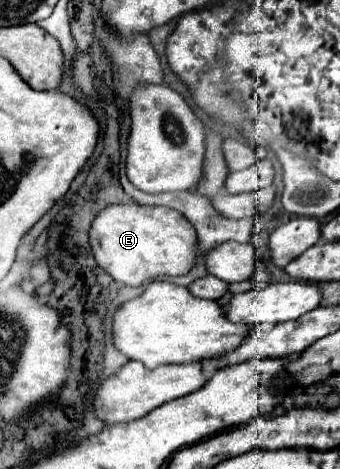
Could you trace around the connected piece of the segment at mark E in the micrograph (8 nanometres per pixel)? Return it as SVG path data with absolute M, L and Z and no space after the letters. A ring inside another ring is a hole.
M109 205L91 225L91 249L99 267L103 267L119 285L139 287L157 277L187 275L195 265L195 229L183 215L167 207L145 205Z

